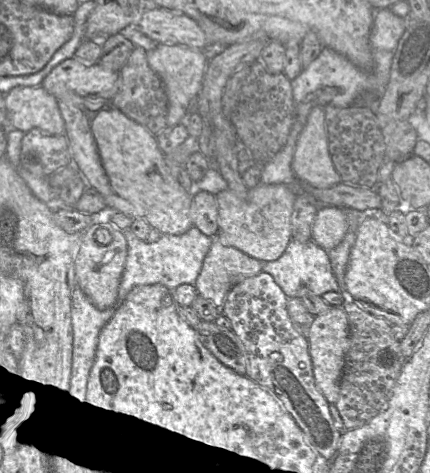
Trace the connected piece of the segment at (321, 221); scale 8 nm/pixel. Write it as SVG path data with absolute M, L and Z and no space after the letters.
M331 205L319 207L312 227L312 241L326 251L338 246L348 231L346 209Z

